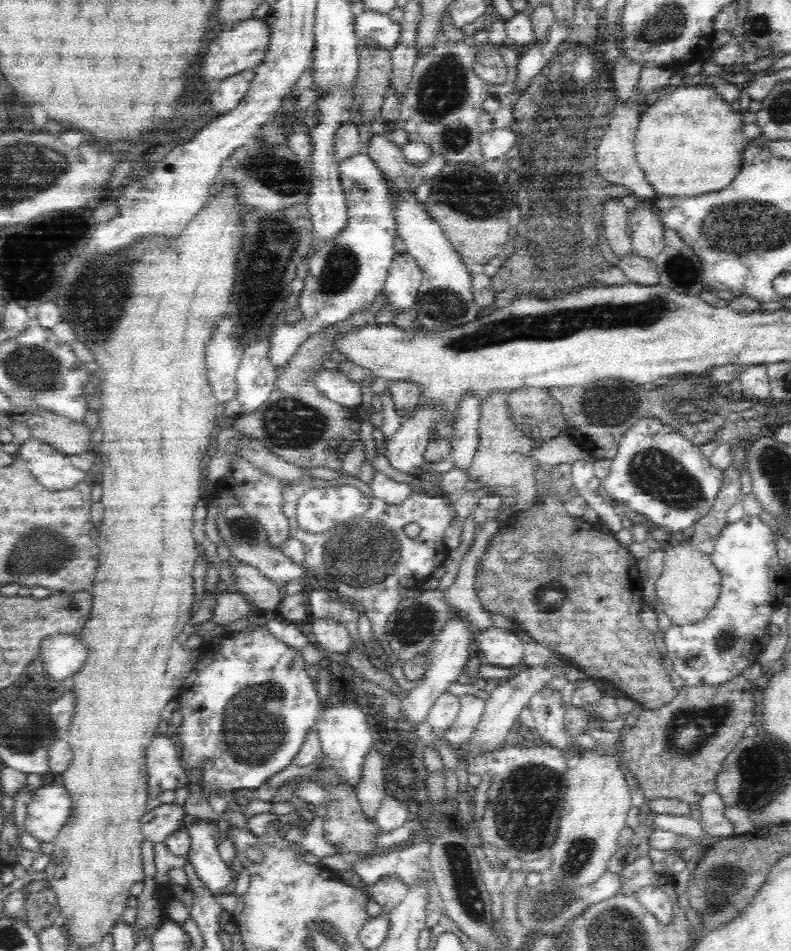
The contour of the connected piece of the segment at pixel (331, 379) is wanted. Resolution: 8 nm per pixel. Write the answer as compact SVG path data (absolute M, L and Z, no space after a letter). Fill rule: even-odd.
M329 366L322 374L316 375L316 387L326 398L344 408L357 408L362 401L362 384L350 380L342 371Z

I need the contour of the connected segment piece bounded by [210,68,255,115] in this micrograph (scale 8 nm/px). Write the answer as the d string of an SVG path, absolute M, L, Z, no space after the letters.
M250 68L217 82L216 92L210 96L212 108L222 115L236 108L246 96L254 77L255 69Z

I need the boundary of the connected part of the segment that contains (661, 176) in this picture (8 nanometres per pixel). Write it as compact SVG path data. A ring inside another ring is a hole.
M684 83L662 93L653 104L641 111L635 133L635 157L644 178L658 195L682 198L716 192L728 186L740 172L743 152L750 144L742 132L742 126L738 111L730 107L714 86Z

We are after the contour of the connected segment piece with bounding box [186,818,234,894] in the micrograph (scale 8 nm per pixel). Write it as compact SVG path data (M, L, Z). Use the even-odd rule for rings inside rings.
M195 818L194 823L188 825L191 848L186 858L190 860L198 878L214 894L230 884L233 878L231 868L224 863L218 849L220 829L216 821Z

